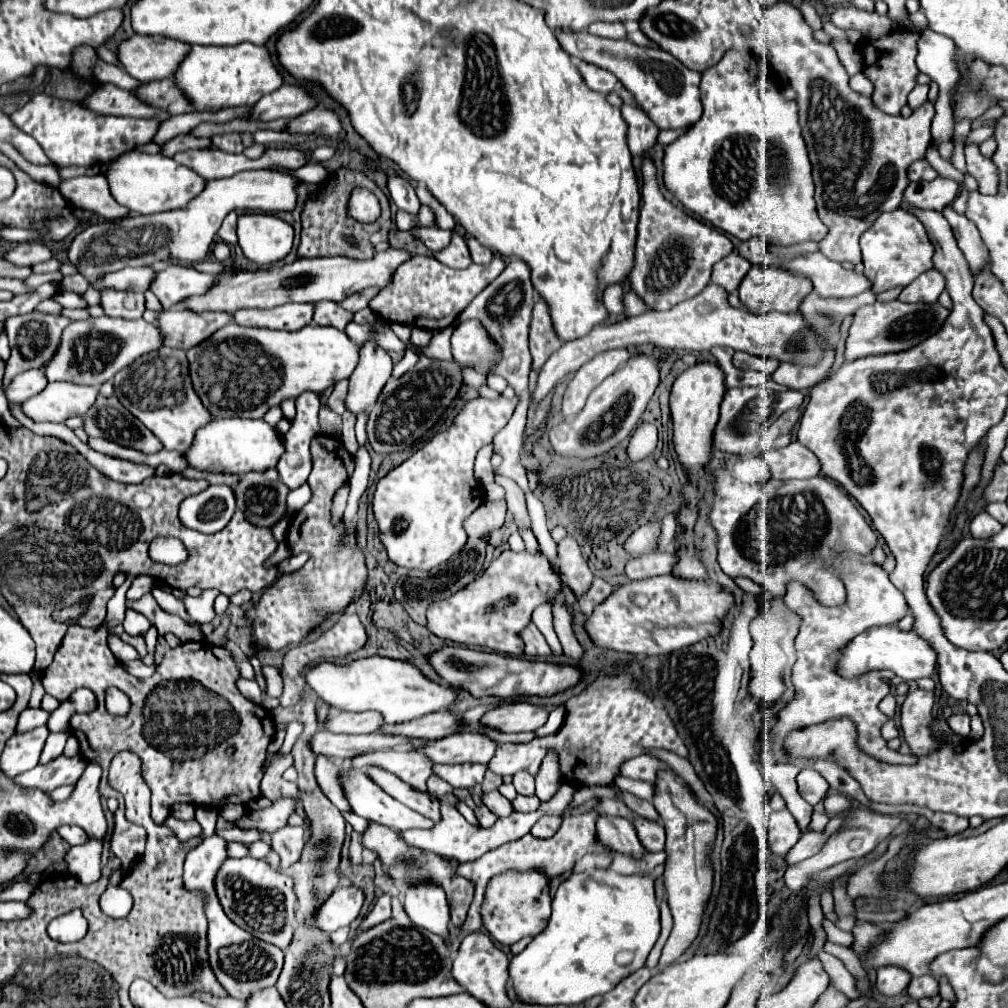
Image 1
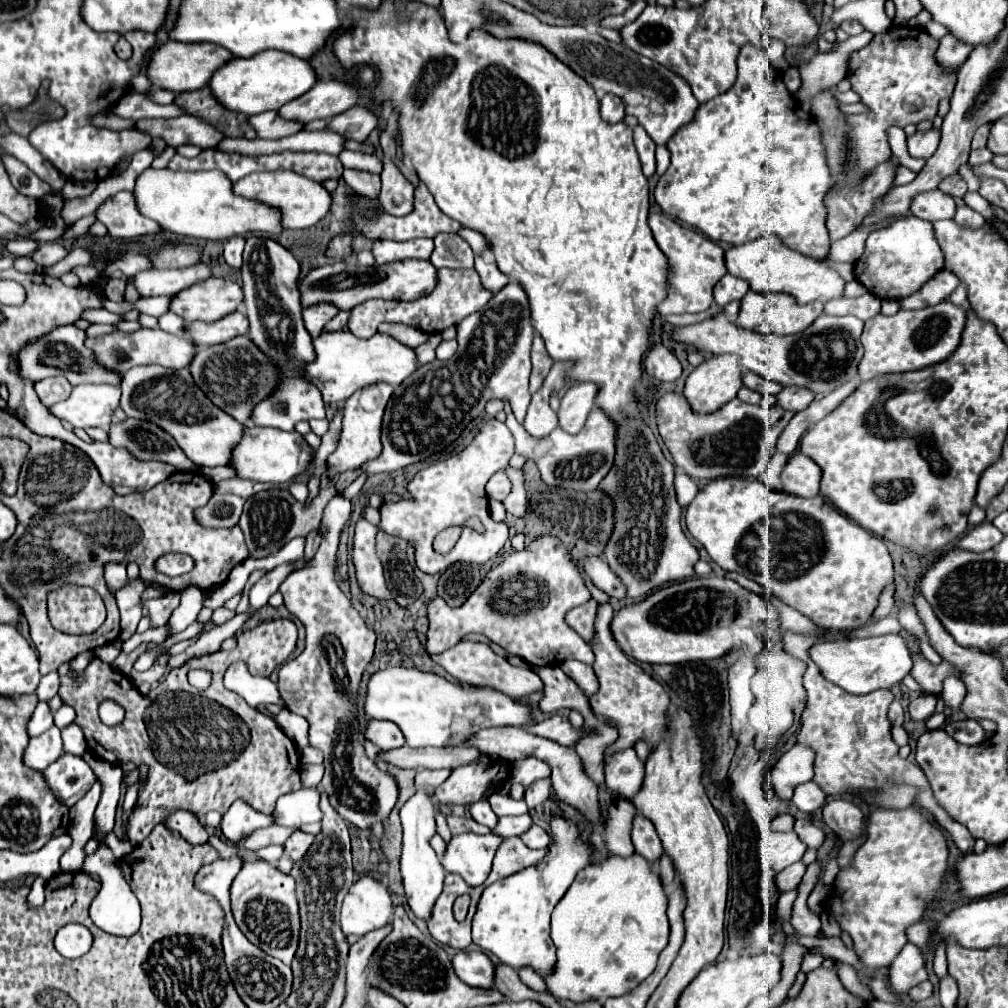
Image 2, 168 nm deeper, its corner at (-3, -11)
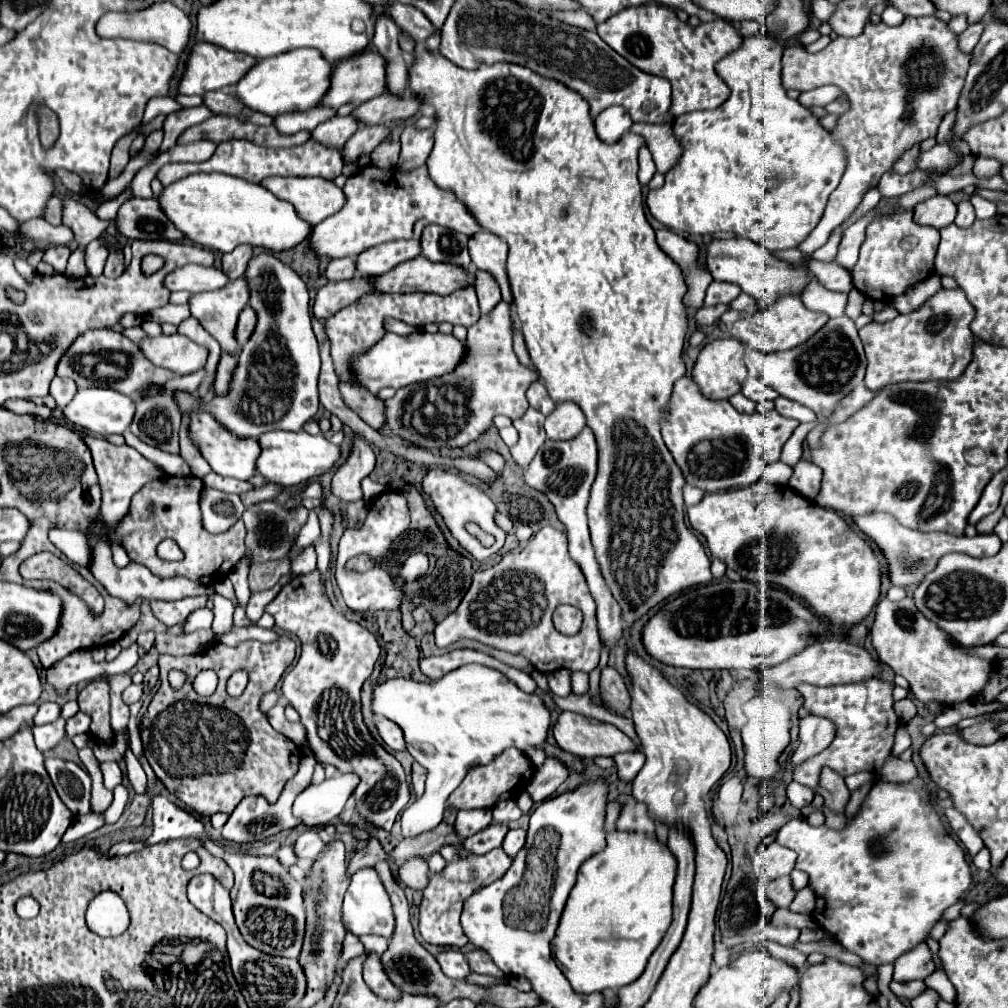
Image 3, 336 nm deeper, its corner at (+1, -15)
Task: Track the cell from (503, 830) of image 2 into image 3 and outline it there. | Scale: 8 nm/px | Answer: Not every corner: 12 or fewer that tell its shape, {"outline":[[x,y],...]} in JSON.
{"outline":[[490,824],[462,846],[470,854],[502,846],[506,824]]}

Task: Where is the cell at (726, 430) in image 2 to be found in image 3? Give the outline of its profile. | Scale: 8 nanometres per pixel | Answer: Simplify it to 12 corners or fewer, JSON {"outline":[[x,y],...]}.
{"outline":[[690,376],[662,438],[688,484],[744,488],[780,460],[796,420],[740,414]]}

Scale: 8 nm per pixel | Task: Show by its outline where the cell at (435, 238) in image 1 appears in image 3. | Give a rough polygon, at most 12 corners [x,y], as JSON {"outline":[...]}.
{"outline":[[418,240],[384,242],[358,254],[356,270],[382,276],[420,254]]}

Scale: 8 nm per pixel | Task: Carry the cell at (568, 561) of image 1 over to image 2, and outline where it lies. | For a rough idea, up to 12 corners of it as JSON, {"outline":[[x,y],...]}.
{"outline":[[596,600],[566,614],[566,622],[588,642]]}

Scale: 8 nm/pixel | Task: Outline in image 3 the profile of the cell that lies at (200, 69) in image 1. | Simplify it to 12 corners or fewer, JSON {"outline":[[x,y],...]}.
{"outline":[[316,48],[264,58],[234,88],[252,110],[316,108],[332,62]]}

